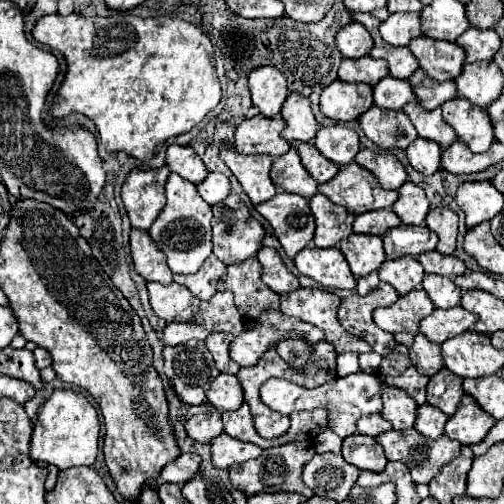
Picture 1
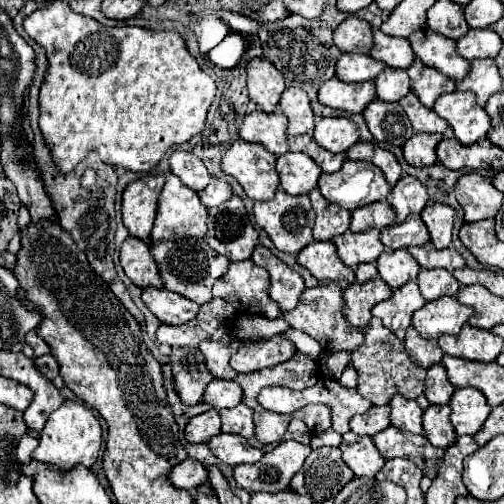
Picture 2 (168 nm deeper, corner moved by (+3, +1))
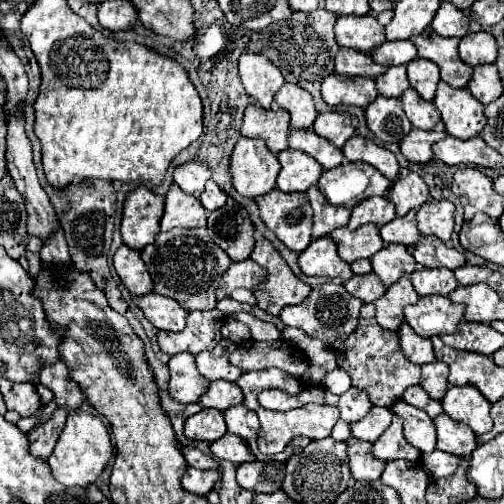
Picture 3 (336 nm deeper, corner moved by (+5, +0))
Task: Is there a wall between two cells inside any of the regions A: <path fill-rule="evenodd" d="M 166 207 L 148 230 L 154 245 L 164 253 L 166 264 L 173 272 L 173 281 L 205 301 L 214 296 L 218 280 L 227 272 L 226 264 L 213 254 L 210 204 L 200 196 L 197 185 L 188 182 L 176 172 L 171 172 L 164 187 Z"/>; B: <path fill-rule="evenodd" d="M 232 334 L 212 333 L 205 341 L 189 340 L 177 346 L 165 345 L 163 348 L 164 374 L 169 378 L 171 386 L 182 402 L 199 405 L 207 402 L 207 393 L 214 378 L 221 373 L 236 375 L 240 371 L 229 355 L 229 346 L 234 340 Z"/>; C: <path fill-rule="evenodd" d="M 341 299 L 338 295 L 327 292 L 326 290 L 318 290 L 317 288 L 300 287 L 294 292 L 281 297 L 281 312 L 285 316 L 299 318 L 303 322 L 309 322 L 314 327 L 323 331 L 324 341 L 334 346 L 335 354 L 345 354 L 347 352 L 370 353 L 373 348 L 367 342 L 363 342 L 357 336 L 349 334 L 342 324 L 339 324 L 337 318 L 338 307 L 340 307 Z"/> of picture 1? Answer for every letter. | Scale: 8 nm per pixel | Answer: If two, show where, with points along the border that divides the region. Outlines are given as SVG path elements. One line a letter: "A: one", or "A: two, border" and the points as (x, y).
A: two, border (212, 252), (195, 272), (173, 273)
B: two, border (205, 341), (205, 347), (221, 372)
C: one

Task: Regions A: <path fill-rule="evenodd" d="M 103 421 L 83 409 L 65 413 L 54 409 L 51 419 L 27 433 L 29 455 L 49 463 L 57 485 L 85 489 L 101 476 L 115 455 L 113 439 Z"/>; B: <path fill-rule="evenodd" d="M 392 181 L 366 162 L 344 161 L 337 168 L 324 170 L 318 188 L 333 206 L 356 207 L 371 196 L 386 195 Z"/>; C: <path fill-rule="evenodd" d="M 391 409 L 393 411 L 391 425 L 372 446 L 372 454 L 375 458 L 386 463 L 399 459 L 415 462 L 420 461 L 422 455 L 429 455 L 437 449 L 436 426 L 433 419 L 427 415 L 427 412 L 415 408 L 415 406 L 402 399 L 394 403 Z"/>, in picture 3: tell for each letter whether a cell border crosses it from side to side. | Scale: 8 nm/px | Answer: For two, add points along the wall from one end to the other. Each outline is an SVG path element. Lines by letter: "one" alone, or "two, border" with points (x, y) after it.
A: two, border (68, 413), (64, 428), (58, 435), (47, 460)
B: one
C: two, border (393, 413), (402, 421), (404, 437), (422, 454)

